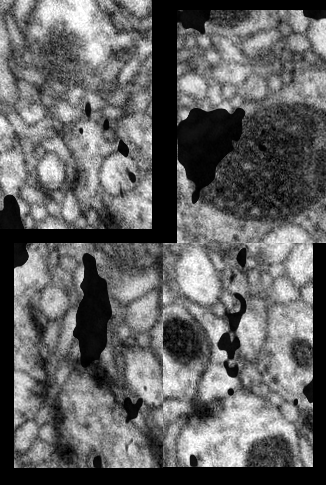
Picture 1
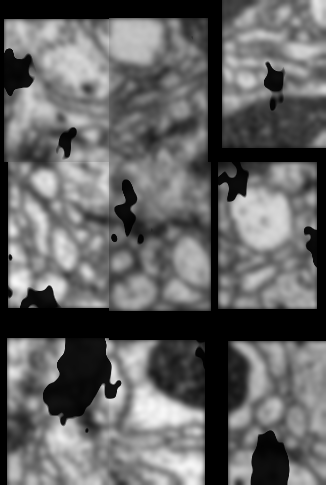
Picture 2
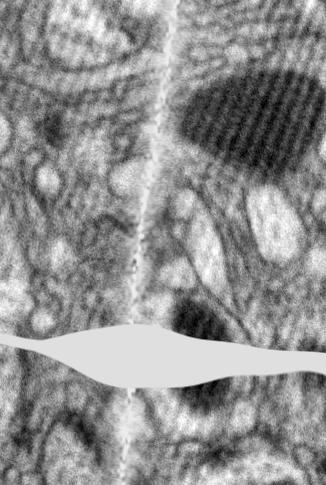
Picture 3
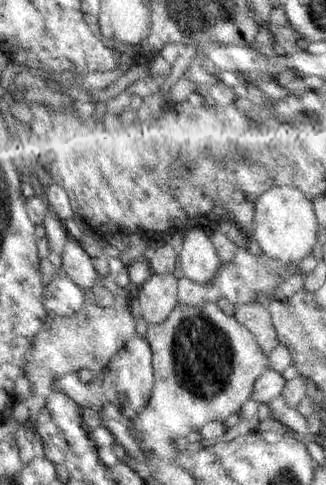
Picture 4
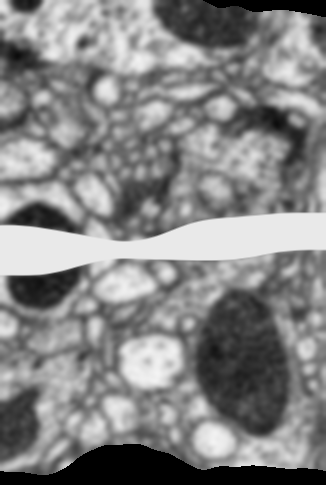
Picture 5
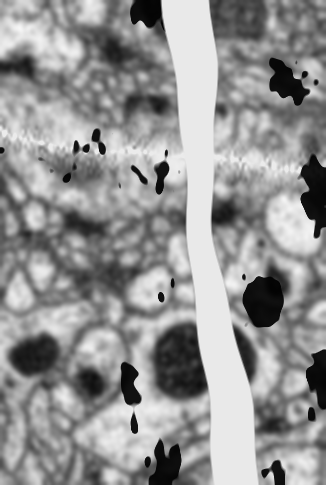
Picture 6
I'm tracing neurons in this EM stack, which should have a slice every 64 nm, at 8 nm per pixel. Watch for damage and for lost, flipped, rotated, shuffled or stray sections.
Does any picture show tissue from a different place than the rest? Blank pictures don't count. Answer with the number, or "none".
none

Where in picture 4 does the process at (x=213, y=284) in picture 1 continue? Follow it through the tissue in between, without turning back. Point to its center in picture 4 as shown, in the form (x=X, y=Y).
(x=197, y=262)

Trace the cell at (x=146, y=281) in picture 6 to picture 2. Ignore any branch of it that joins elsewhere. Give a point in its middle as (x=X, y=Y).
(x=134, y=293)

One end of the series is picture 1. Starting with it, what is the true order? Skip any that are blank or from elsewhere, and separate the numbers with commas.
1, 3, 5, 2, 4, 6

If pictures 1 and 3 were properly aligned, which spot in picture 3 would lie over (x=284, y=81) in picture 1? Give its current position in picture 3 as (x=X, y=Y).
(x=267, y=46)

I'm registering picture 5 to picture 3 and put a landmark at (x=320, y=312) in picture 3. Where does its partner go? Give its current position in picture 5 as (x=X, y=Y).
(x=61, y=404)

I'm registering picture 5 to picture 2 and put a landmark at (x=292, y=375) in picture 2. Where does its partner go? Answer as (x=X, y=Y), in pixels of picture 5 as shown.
(x=36, y=358)

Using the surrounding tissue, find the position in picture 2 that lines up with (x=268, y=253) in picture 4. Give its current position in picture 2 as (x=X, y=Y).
(x=247, y=244)

